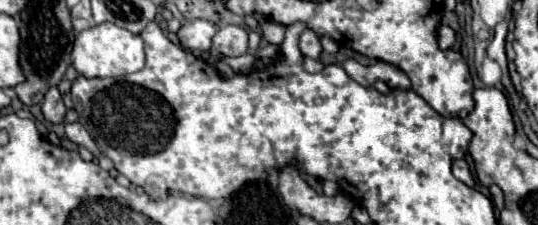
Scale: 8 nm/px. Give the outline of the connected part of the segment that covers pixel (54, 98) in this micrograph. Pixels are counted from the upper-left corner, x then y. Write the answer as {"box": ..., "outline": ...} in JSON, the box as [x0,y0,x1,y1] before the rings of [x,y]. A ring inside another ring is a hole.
{"box":[43,88,65,124],"outline":[[[49,88],[47,94],[45,94],[45,100],[43,100],[43,116],[47,122],[53,122],[53,124],[61,124],[65,120],[65,104],[63,104],[63,98],[59,94],[57,88]]]}

